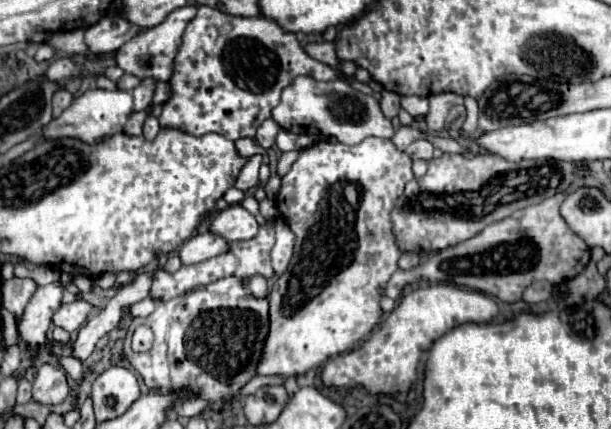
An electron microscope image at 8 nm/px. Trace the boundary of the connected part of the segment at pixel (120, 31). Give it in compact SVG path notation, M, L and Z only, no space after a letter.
M103 16L103 20L85 28L85 44L93 52L115 52L137 32L141 32L139 26L133 26L119 16L117 18Z

